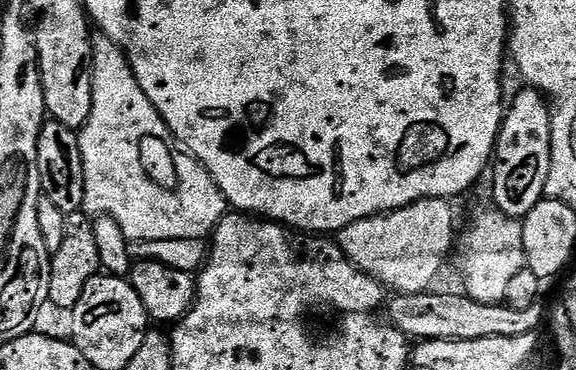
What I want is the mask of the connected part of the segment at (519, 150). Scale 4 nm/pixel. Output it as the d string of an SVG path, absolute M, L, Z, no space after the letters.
M536 88L523 89L505 109L492 157L493 207L517 221L525 218L546 196L545 184L552 166L552 126L547 97Z

